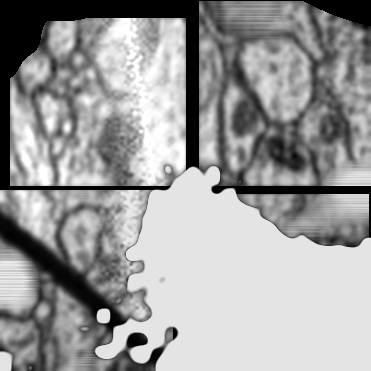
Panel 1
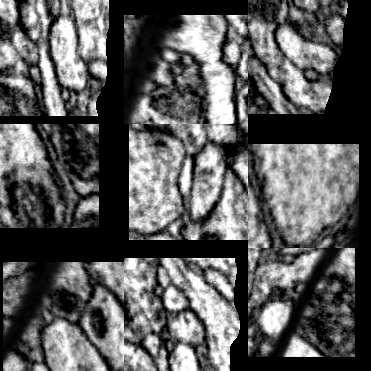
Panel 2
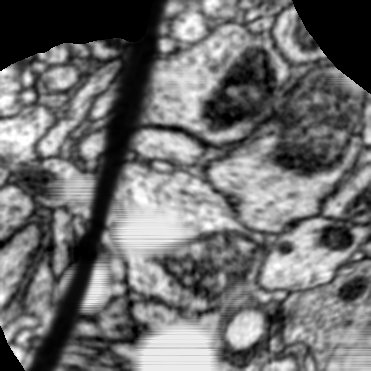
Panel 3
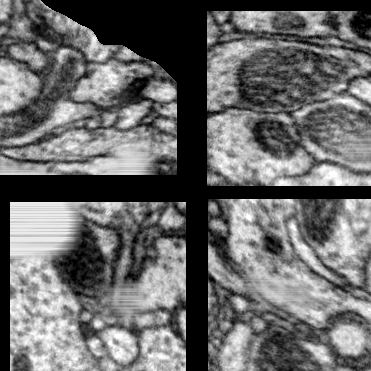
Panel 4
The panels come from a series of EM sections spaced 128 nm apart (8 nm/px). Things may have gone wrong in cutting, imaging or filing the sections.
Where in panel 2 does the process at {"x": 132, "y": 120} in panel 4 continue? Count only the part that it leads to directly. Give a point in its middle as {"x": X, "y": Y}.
{"x": 174, "y": 300}

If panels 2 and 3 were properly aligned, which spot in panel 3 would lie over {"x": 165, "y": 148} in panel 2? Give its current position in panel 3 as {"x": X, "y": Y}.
{"x": 134, "y": 196}

